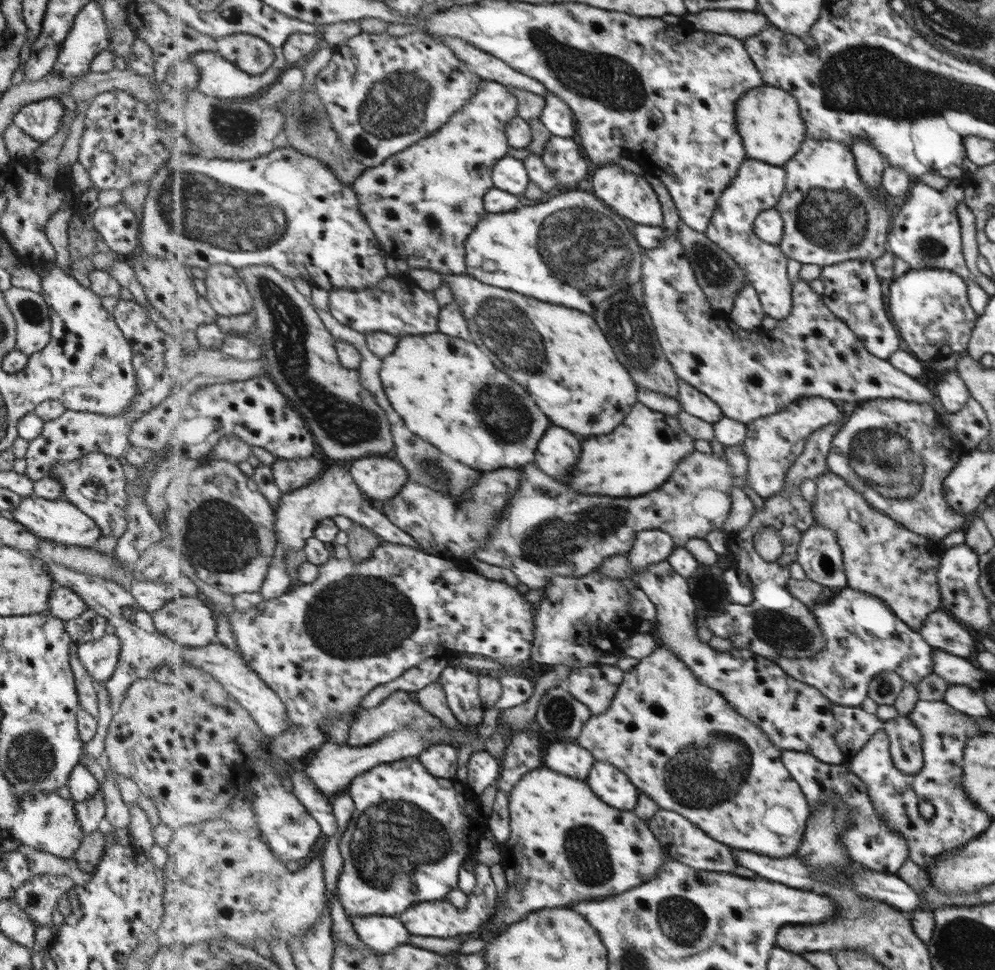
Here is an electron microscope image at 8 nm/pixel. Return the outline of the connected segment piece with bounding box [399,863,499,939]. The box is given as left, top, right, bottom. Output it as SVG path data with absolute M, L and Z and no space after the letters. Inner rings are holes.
M478 863L471 869L477 880L475 890L469 894L468 907L460 910L453 905L447 898L443 900L425 901L424 903L414 904L407 911L402 912L399 918L405 926L417 936L430 936L447 939L457 935L466 935L479 930L483 922L489 923L492 916L496 913L498 904L498 888L496 880L492 877L492 867L487 864Z

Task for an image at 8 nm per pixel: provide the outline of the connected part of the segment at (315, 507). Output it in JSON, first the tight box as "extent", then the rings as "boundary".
{"extent":[275,465,426,552],"boundary":[[[348,465],[346,468],[343,466],[328,467],[323,471],[323,475],[310,485],[289,494],[283,494],[276,510],[275,532],[278,544],[283,544],[286,552],[304,549],[309,539],[314,537],[319,522],[324,519],[333,519],[335,516],[347,516],[350,520],[355,521],[357,525],[362,525],[371,530],[383,542],[405,545],[426,552],[413,539],[413,536],[393,524],[388,516],[382,513],[380,508],[377,508],[374,502],[365,496],[355,482],[349,467],[351,466]]]}

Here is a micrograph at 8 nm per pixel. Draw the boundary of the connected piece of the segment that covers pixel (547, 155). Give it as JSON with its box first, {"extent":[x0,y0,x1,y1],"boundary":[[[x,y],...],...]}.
{"extent":[543,136,589,190],"boundary":[[[553,136],[543,150],[543,160],[547,170],[551,170],[558,178],[558,188],[570,190],[569,186],[575,186],[577,182],[581,182],[587,174],[589,174],[589,160],[583,148],[579,148],[579,144],[572,137],[565,138],[563,136]]]}

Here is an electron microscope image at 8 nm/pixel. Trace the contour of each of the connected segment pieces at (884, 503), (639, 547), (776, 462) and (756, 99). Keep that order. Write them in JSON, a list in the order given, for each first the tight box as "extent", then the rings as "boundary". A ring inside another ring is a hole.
[{"extent":[827,399,971,542],"boundary":[[[899,399],[858,404],[837,431],[827,457],[828,470],[852,485],[877,512],[933,542],[965,528],[971,516],[953,510],[943,488],[946,476],[967,451],[953,442],[933,406]]]},{"extent":[628,529,676,578],"boundary":[[[654,529],[639,532],[628,553],[631,567],[636,571],[636,578],[651,564],[668,561],[676,547],[675,538],[666,531]]]},{"extent":[734,396,841,500],"boundary":[[[814,396],[799,399],[776,415],[761,417],[749,423],[747,438],[743,442],[745,454],[749,457],[749,470],[745,476],[735,478],[734,484],[738,487],[746,484],[763,500],[778,496],[789,471],[803,454],[809,437],[821,427],[836,423],[840,414],[841,409],[836,401]]]},{"extent":[736,85,808,167],"boundary":[[[764,85],[749,91],[737,103],[736,115],[748,159],[784,167],[801,151],[802,143],[808,136],[798,99],[775,86]]]}]

